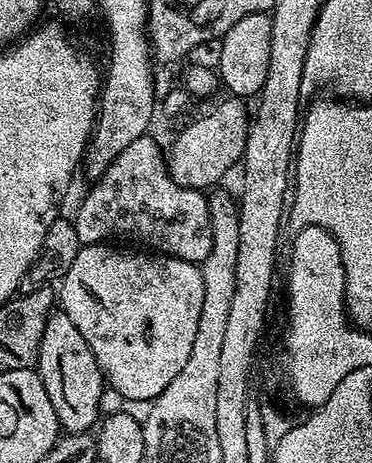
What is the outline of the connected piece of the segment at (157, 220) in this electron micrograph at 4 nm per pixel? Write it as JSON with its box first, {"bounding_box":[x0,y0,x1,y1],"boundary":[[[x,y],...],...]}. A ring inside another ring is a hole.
{"bounding_box":[73,135,213,263],"boundary":[[[151,135],[137,138],[125,151],[115,154],[113,163],[101,175],[101,179],[90,186],[91,190],[83,197],[79,210],[73,214],[75,230],[80,246],[110,242],[110,237],[119,241],[136,241],[136,246],[165,257],[176,257],[182,261],[202,263],[211,254],[213,231],[211,216],[207,206],[208,198],[198,189],[181,187],[175,182],[169,170],[164,150],[159,150]]]}

